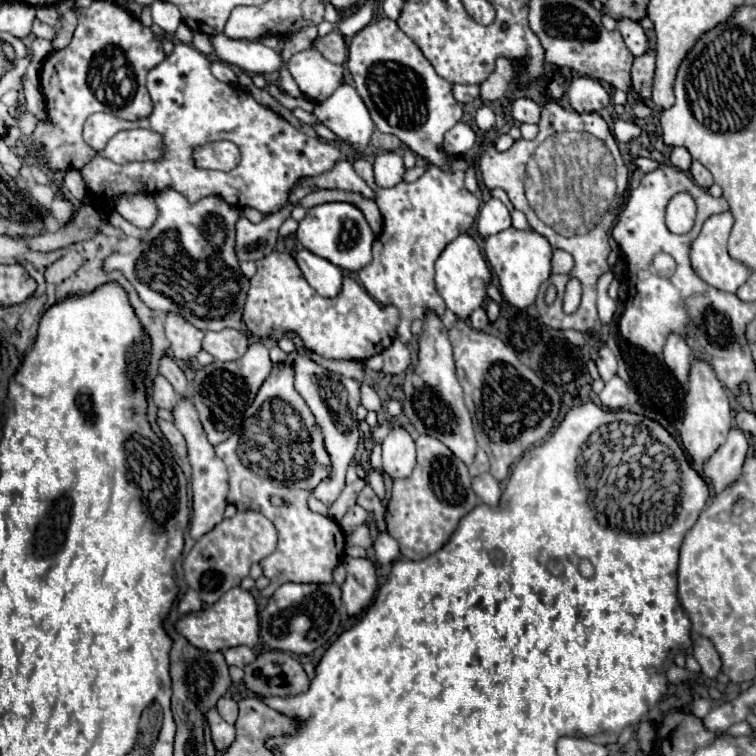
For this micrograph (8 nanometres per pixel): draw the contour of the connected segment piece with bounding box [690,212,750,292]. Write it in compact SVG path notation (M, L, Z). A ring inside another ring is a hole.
M730 212L710 216L704 222L702 232L698 234L698 238L692 242L692 252L690 252L692 268L696 270L696 274L704 282L708 282L710 286L714 286L718 290L724 290L724 292L736 292L744 284L744 280L748 280L748 276L750 276L750 270L744 264L740 264L738 260L732 260L730 254L728 254L726 242L728 242L728 234L732 230L732 224L734 224L734 218L732 218Z

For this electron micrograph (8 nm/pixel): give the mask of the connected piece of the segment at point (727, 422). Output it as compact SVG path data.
M692 356L690 376L686 386L686 396L684 396L684 418L680 430L682 448L686 450L686 454L694 464L702 464L726 440L730 426L732 426L732 410L724 386L720 384L714 368L706 360L698 360Z

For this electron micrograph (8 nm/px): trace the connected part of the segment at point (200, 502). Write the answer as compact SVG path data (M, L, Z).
M180 398L176 408L172 408L174 424L182 432L188 444L188 460L192 466L192 520L190 520L190 536L198 540L208 534L220 520L224 518L226 508L226 492L228 492L228 472L224 462L214 454L214 446L206 440L206 432L198 420L198 412L190 398Z

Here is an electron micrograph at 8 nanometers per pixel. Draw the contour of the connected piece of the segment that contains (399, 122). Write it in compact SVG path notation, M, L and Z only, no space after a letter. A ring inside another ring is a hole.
M390 18L374 20L352 38L348 46L348 70L354 78L358 94L362 96L380 132L398 136L410 150L414 150L422 158L428 158L432 164L440 168L448 166L450 160L442 150L442 138L462 118L462 108L452 96L452 84L434 72L432 64L424 58L420 48L398 28L394 20Z

